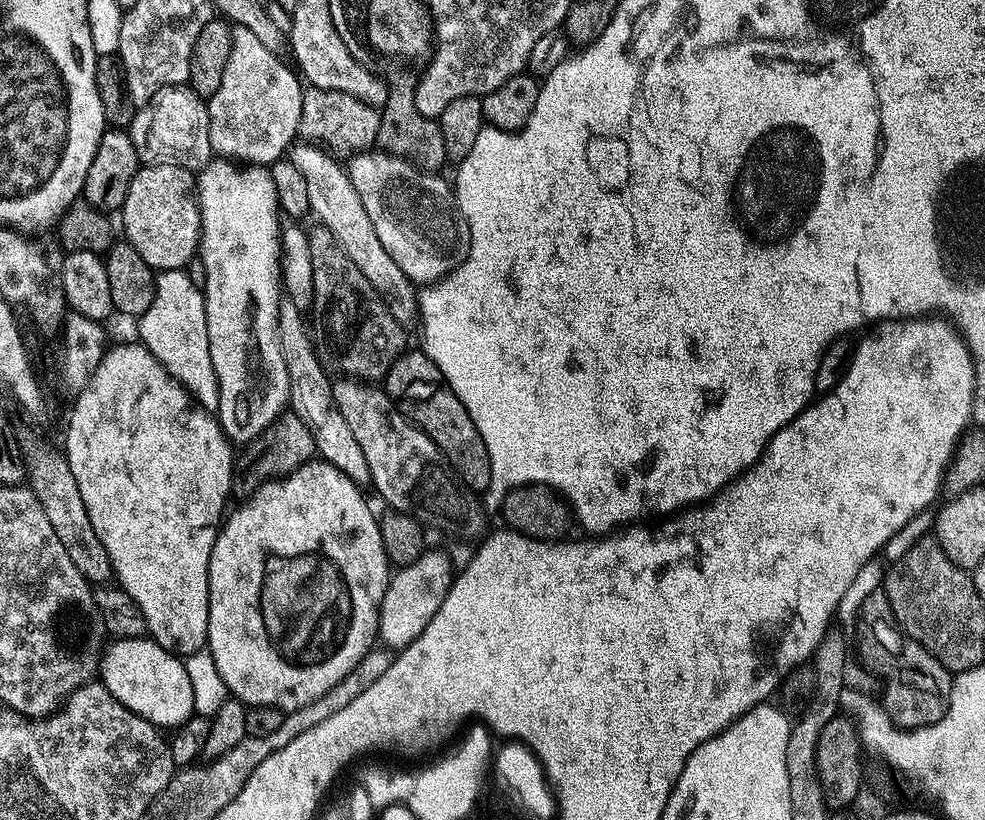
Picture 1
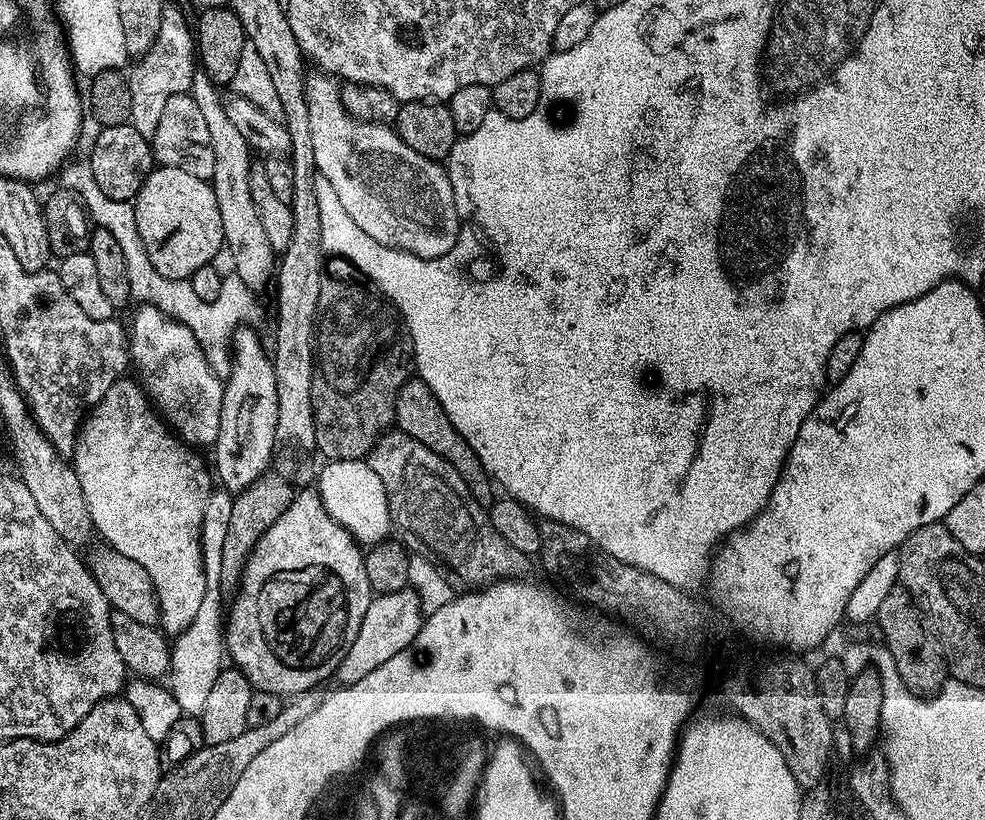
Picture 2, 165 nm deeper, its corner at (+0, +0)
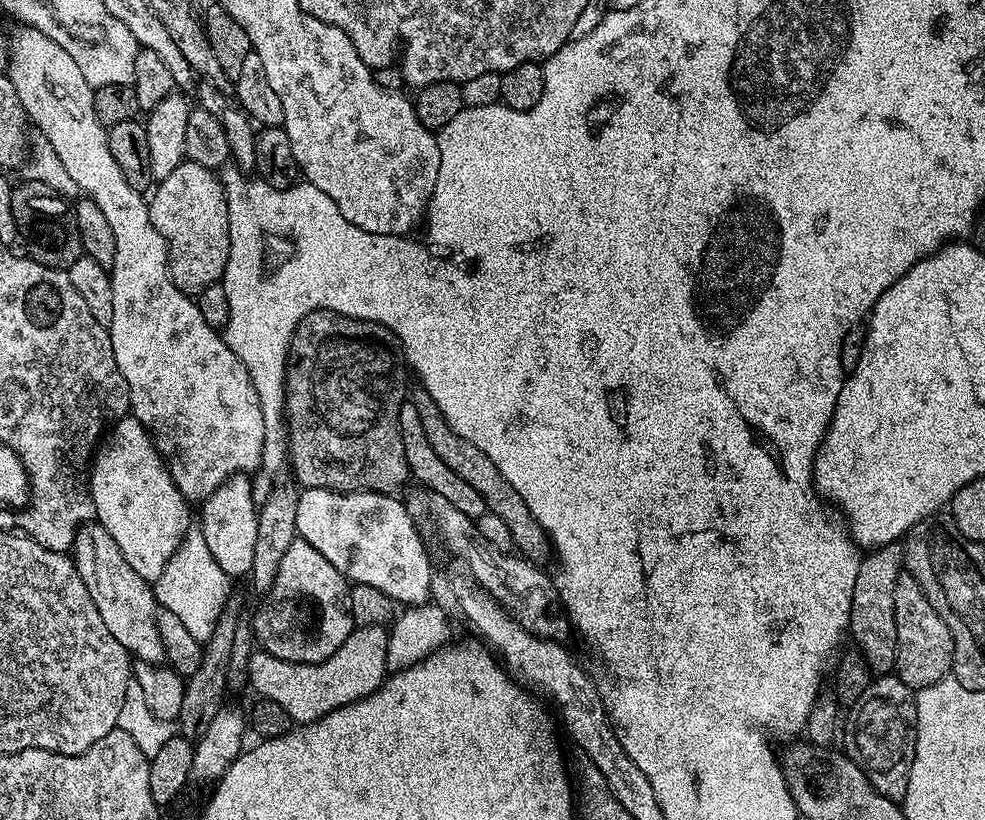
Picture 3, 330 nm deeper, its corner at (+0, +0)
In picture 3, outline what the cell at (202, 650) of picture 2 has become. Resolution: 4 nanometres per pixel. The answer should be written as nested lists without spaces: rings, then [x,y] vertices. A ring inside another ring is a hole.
[[[190,526],[170,562],[166,562],[166,570],[154,582],[157,605],[163,611],[178,614],[186,630],[190,630],[195,640],[209,640],[214,634],[218,618],[223,614],[225,606],[230,602],[228,596],[230,578],[222,566],[214,560],[210,546],[206,544],[206,534],[198,526]]]

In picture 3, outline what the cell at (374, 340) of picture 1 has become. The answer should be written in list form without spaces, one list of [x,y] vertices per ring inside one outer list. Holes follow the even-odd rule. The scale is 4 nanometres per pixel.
[[[315,308],[298,326],[292,335],[292,341],[286,353],[286,371],[284,378],[284,410],[286,413],[286,439],[288,446],[288,459],[290,472],[296,475],[301,489],[329,488],[335,492],[387,492],[399,493],[404,483],[409,483],[410,473],[406,466],[406,454],[402,450],[402,434],[398,426],[400,407],[406,403],[406,393],[409,391],[409,373],[406,371],[406,361],[402,355],[400,339],[380,324],[372,324],[369,320],[359,320],[331,312],[325,308]]]

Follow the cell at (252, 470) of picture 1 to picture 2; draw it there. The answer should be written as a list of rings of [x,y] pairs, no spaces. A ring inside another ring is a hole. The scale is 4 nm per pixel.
[[[280,474],[259,476],[246,490],[235,495],[230,510],[230,527],[226,529],[226,546],[222,546],[222,578],[220,579],[220,595],[224,598],[235,597],[240,587],[240,579],[244,573],[246,562],[262,534],[282,518],[286,506],[290,506],[294,495],[293,481]]]

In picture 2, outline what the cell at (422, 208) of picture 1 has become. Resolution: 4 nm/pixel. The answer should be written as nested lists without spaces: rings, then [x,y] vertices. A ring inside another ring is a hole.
[[[327,74],[315,75],[305,79],[304,97],[309,107],[316,171],[325,176],[330,186],[334,186],[334,194],[338,194],[338,202],[342,202],[346,214],[354,218],[354,226],[366,230],[374,242],[406,250],[423,260],[438,258],[449,252],[458,242],[460,219],[454,206],[454,190],[450,186],[447,167],[441,161],[418,154],[418,150],[410,150],[395,127],[353,116],[340,101],[341,85]]]

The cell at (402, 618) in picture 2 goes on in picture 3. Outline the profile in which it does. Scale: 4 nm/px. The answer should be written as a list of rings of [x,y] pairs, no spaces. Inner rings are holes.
[[[383,625],[355,627],[346,641],[322,663],[292,663],[255,649],[249,658],[247,681],[261,699],[278,702],[293,723],[320,720],[344,705],[353,704],[379,689],[386,678],[389,631]]]

